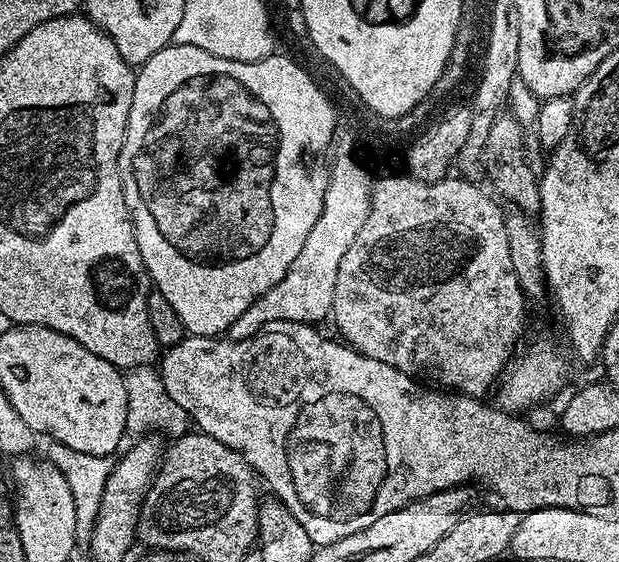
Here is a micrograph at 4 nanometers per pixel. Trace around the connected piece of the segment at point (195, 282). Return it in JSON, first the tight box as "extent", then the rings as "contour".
{"extent":[118,43,335,337],"contour":[[[171,43],[164,50],[152,54],[146,64],[137,69],[134,77],[134,93],[132,94],[132,110],[128,114],[128,126],[124,146],[118,161],[122,171],[124,198],[130,211],[130,217],[136,230],[136,242],[140,246],[140,258],[144,258],[144,266],[148,270],[153,287],[180,314],[180,322],[191,336],[221,337],[229,333],[232,322],[256,302],[296,262],[296,254],[300,254],[300,246],[304,246],[302,232],[306,232],[300,224],[300,192],[310,190],[302,184],[330,184],[330,164],[328,153],[323,148],[306,148],[306,144],[335,143],[334,112],[335,105],[329,96],[322,92],[319,81],[297,59],[289,60],[286,54],[264,57],[252,62],[236,62],[228,58],[220,58],[216,54],[208,54],[196,46]]]}

